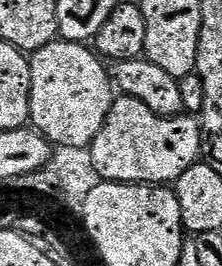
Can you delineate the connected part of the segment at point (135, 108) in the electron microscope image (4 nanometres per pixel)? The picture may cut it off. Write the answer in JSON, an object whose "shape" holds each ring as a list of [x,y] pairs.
{"shape":[[[119,97],[112,102],[105,125],[89,148],[100,180],[108,183],[171,185],[201,155],[201,127],[194,118],[166,119],[141,101]]]}

